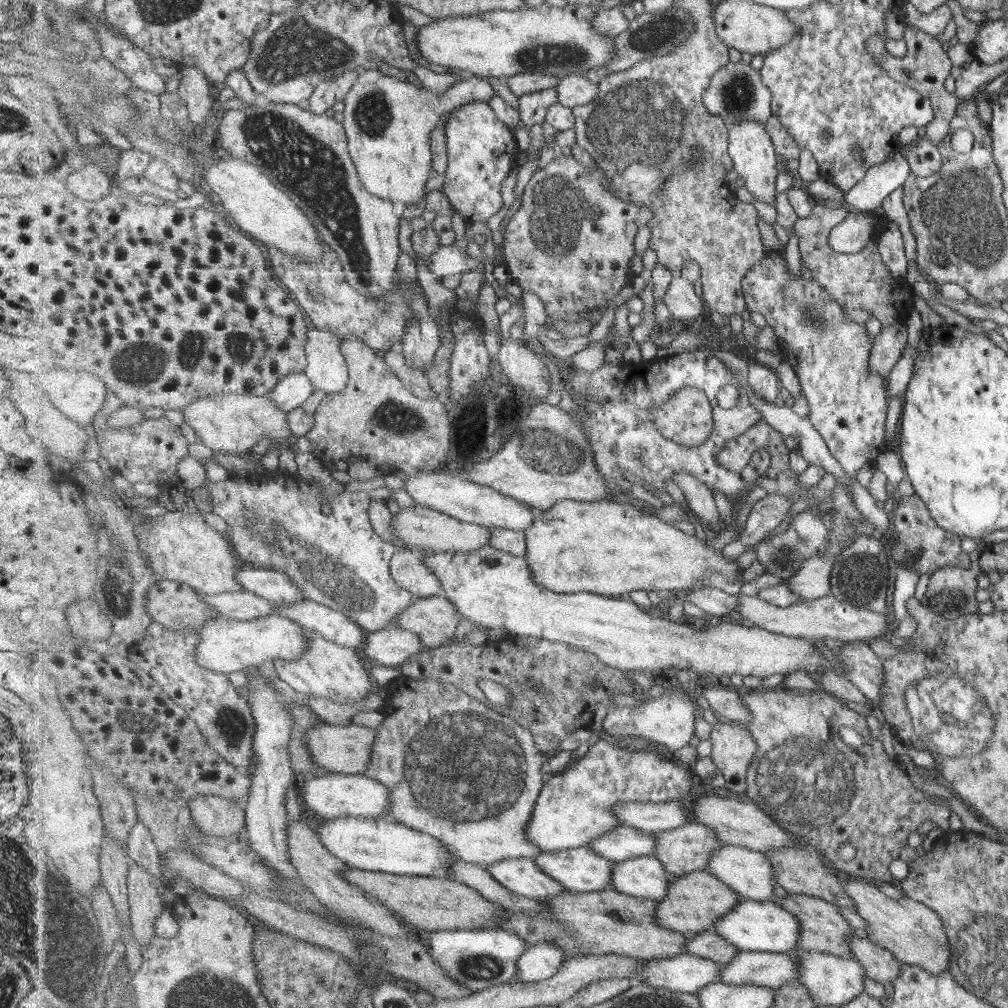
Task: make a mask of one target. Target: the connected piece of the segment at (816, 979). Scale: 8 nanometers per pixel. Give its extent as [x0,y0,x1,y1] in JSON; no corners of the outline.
[789,946,867,1007]

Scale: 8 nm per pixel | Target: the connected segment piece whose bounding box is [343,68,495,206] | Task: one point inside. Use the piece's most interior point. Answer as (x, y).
(389, 123)

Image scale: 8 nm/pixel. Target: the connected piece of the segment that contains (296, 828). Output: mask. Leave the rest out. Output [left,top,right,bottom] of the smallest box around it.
[287,816,424,941]

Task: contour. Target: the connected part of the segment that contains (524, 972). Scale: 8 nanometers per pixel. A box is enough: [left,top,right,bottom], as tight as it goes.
[518,942,565,982]

